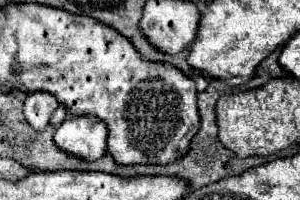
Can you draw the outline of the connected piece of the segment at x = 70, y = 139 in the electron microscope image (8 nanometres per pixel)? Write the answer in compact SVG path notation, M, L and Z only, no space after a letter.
M74 116L64 120L54 134L54 142L68 154L96 160L106 152L108 126L94 116Z

